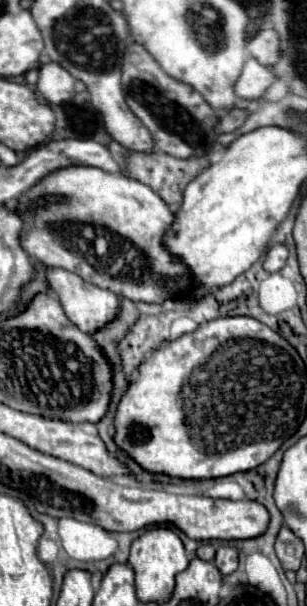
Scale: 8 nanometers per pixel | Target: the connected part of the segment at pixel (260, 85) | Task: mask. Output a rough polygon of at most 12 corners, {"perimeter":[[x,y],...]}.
{"perimeter":[[249,58],[235,92],[265,94],[275,82],[271,68]]}

